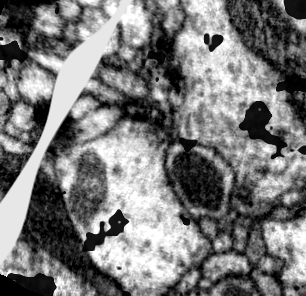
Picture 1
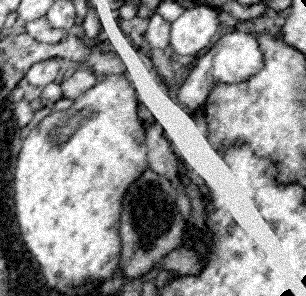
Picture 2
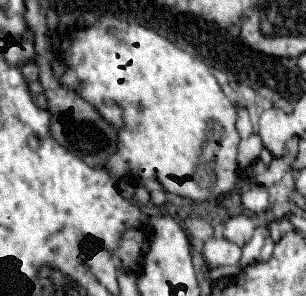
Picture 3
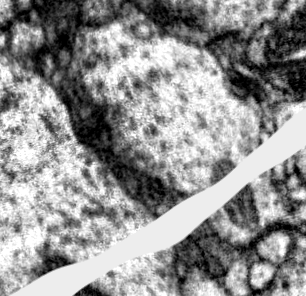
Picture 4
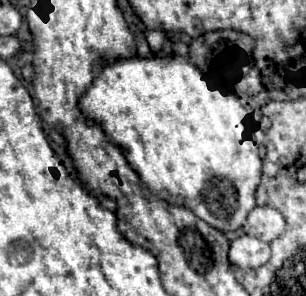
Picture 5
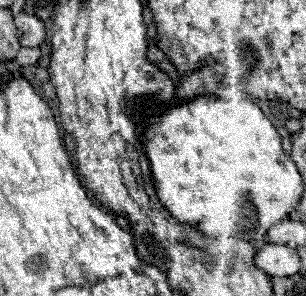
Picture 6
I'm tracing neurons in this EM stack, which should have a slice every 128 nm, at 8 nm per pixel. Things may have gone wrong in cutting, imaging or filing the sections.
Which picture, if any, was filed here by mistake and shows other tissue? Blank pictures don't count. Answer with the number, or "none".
none

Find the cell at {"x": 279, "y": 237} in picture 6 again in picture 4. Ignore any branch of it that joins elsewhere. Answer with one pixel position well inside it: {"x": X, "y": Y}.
{"x": 275, "y": 246}

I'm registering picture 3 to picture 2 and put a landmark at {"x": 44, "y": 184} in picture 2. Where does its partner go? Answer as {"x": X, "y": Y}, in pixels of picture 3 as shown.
{"x": 173, "y": 75}

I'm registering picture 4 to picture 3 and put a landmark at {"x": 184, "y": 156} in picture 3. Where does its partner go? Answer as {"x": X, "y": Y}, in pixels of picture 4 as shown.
{"x": 200, "y": 156}

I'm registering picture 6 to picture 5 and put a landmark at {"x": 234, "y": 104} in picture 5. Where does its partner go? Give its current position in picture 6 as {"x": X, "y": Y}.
{"x": 253, "y": 106}

